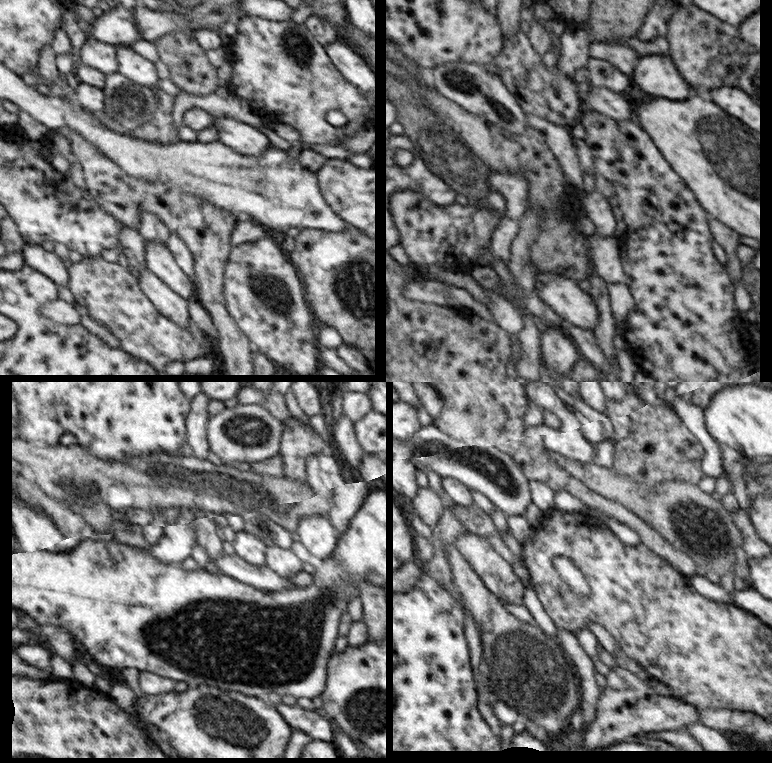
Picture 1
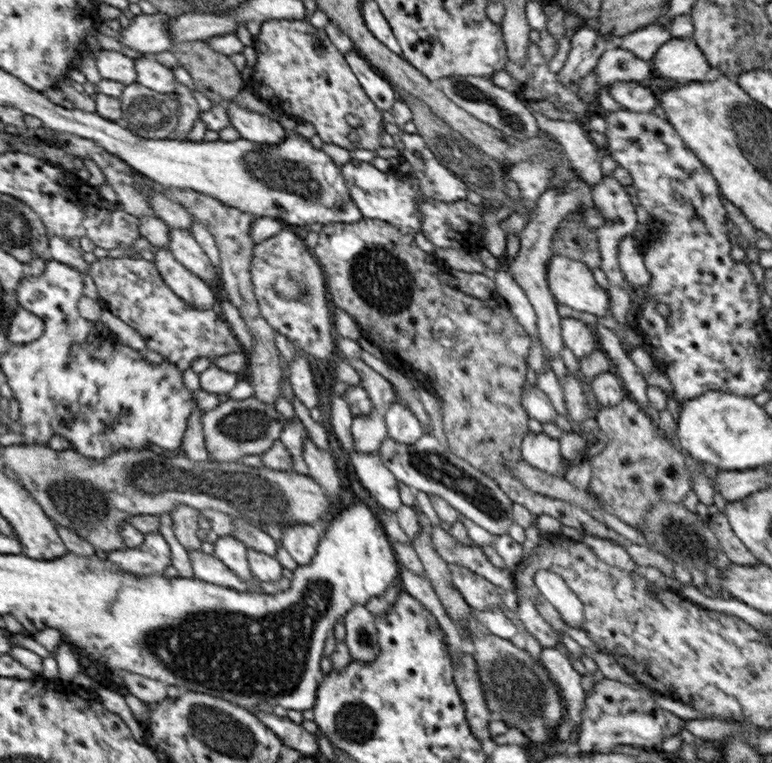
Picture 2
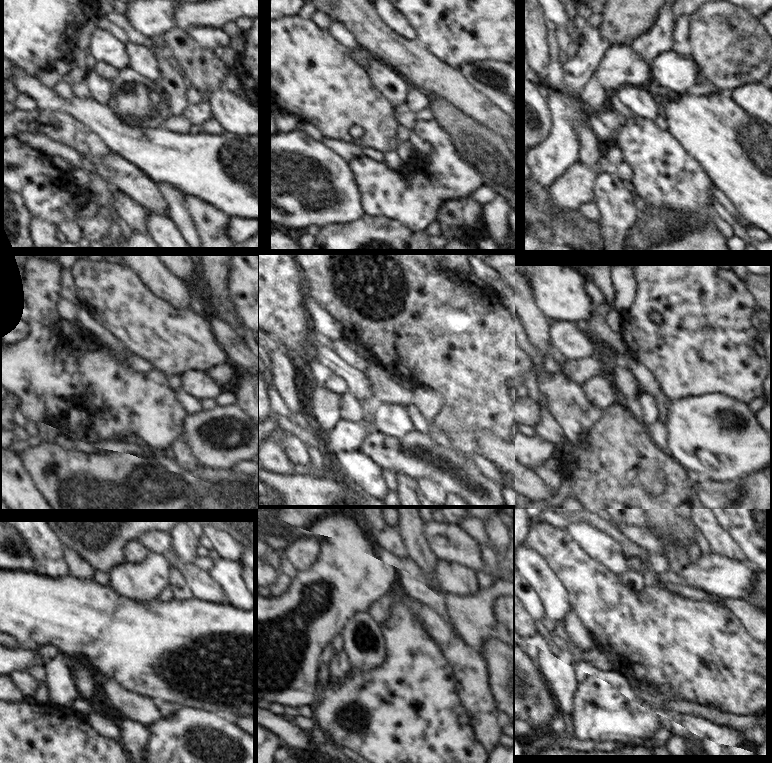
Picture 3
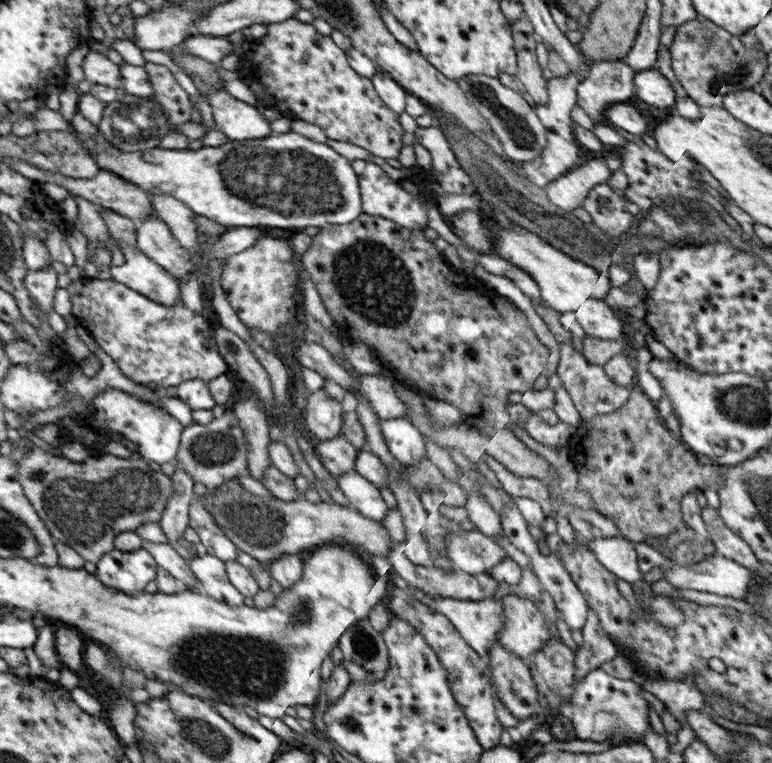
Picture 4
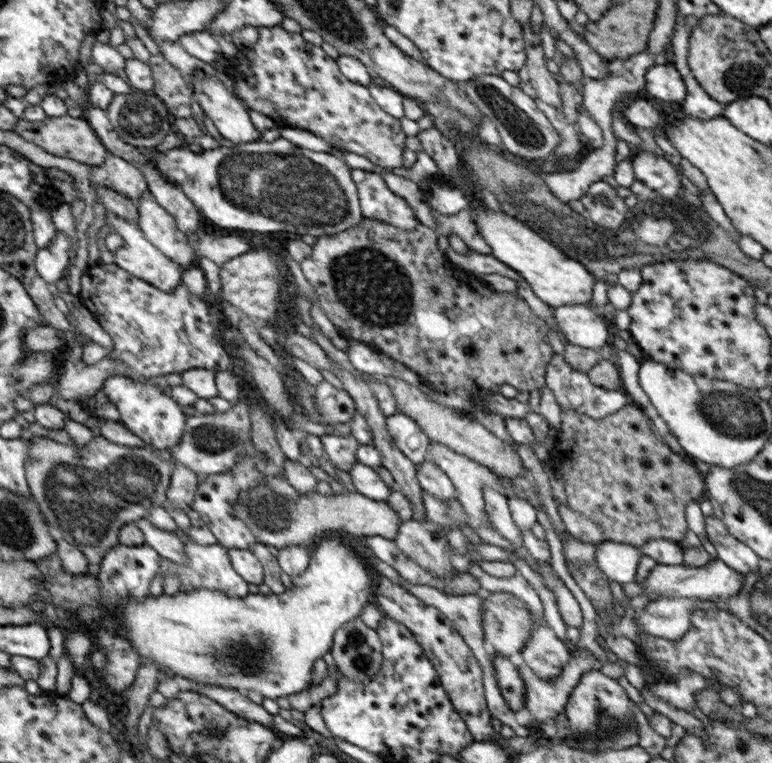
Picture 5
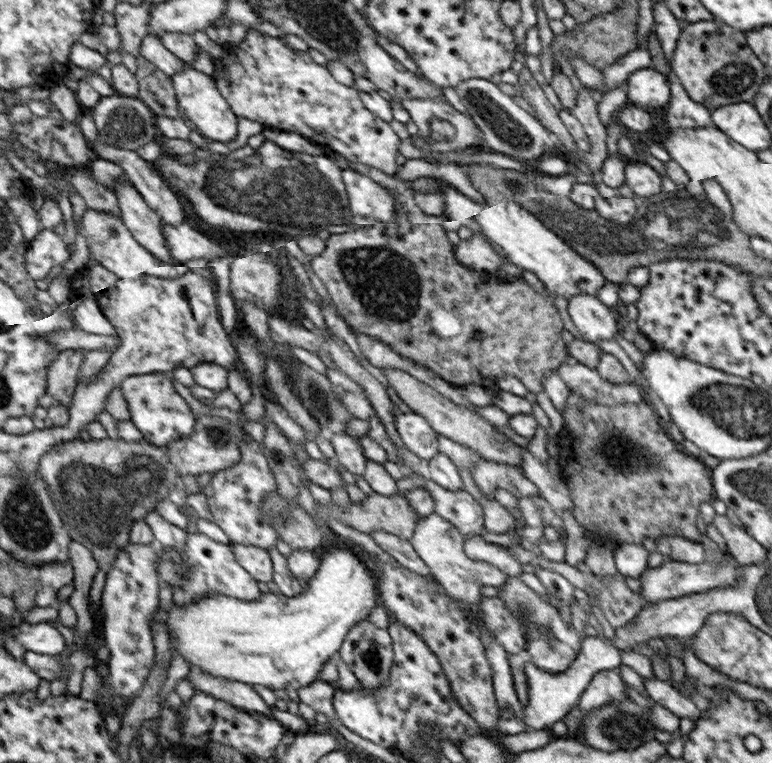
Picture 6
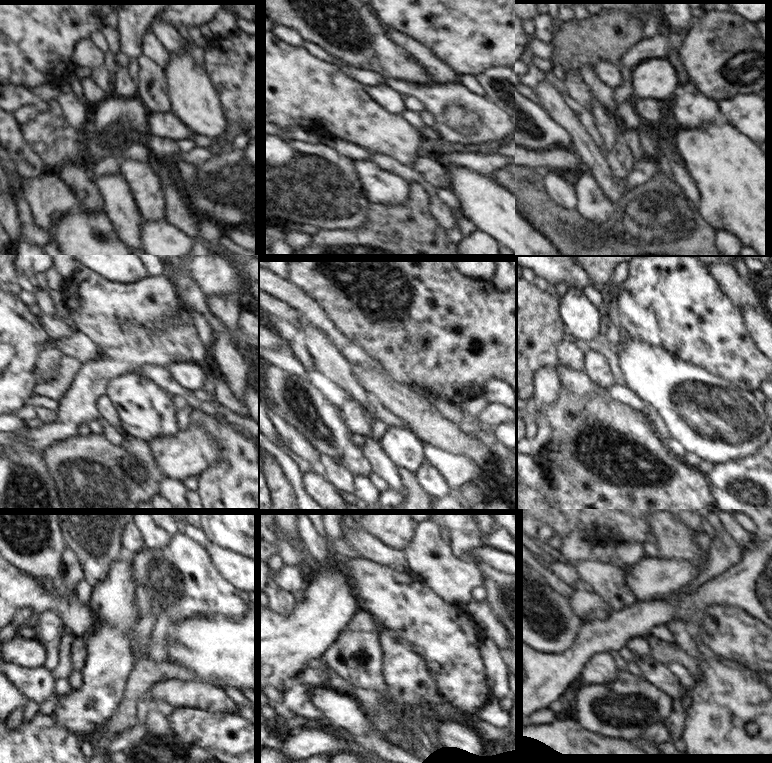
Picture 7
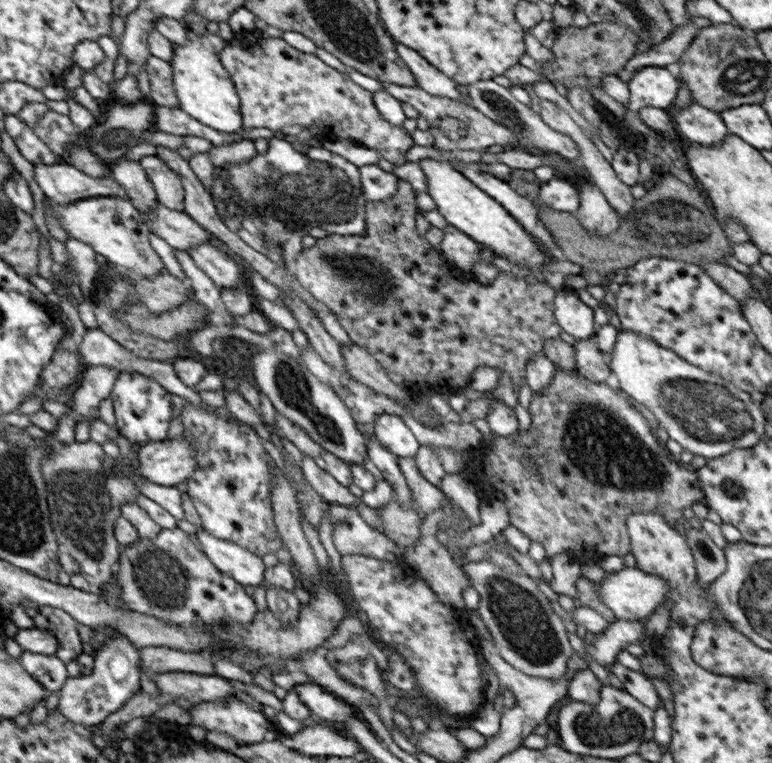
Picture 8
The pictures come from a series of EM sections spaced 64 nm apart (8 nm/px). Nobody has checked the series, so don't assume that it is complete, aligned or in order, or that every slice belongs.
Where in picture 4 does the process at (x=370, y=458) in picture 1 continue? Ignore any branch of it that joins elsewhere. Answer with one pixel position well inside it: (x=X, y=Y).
(x=364, y=496)

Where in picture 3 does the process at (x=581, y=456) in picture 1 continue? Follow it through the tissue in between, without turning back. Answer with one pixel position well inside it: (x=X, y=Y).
(x=531, y=452)

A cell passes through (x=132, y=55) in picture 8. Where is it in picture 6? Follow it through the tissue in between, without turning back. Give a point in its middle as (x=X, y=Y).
(x=132, y=22)

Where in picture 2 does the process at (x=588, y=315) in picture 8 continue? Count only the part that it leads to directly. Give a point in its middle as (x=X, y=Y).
(x=580, y=337)

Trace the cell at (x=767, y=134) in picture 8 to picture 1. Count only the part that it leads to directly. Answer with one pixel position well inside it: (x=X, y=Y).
(x=731, y=99)

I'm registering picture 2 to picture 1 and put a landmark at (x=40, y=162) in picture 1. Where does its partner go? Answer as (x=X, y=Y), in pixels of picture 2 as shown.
(x=64, y=169)

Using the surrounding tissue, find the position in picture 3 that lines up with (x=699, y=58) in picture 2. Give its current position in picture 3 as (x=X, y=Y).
(x=696, y=67)

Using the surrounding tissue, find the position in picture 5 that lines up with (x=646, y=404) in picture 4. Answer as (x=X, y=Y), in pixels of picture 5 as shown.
(x=639, y=413)

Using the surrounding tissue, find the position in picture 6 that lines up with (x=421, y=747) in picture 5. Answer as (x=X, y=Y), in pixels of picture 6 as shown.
(x=433, y=744)

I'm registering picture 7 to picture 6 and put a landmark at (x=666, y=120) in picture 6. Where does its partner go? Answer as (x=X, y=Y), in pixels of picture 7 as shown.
(x=675, y=109)

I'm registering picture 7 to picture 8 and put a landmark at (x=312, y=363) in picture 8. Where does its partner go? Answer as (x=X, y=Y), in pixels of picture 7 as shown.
(x=312, y=371)

